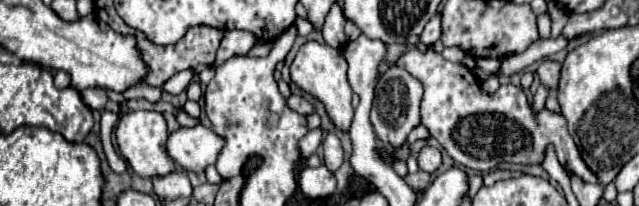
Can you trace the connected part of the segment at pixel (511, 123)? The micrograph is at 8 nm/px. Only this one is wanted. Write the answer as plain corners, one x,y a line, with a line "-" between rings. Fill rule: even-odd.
429,45
427,51
419,51
417,47
409,49
395,65
407,69
423,83
425,93
421,99
421,123
429,129
431,137
435,137
463,167
493,171
501,163
541,163
545,145
553,143
563,167
573,167
573,171
577,171
577,175
581,175
587,183
599,181
597,175
585,165
573,137
569,135
565,117
547,109
533,113
525,93
519,87
501,85
495,95
485,95
471,69
459,63
449,63
433,49
433,45

